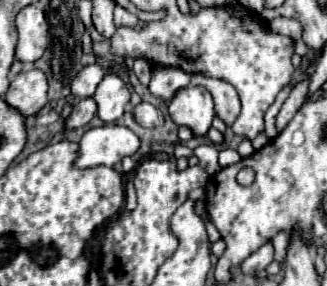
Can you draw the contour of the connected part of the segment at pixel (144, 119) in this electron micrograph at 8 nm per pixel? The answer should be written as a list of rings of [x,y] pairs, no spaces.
[[[140,102],[134,108],[134,118],[144,128],[156,128],[156,126],[162,126],[164,124],[164,114],[156,106],[152,106],[148,102]]]

